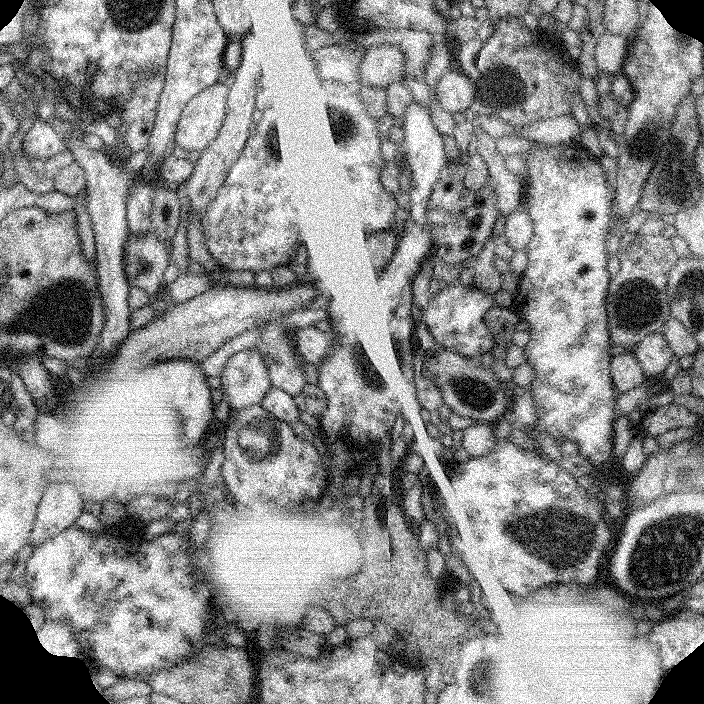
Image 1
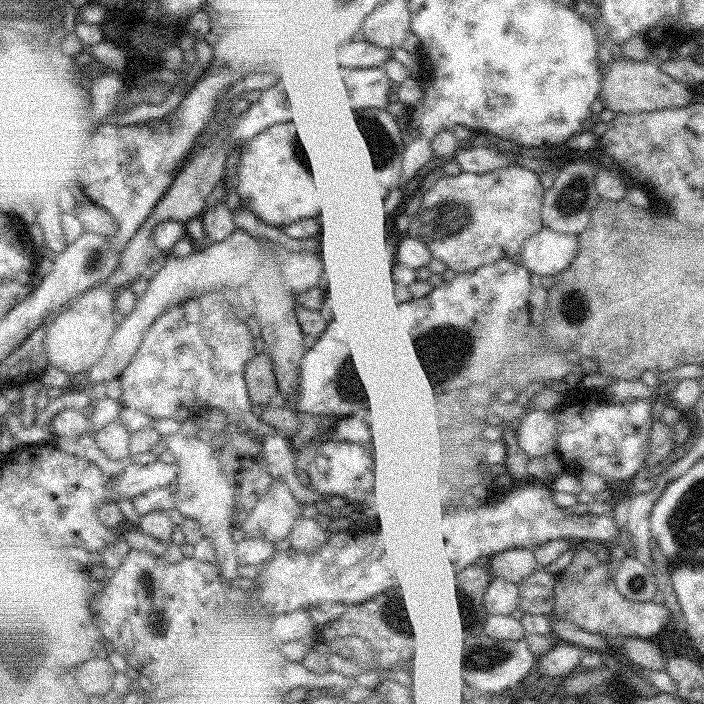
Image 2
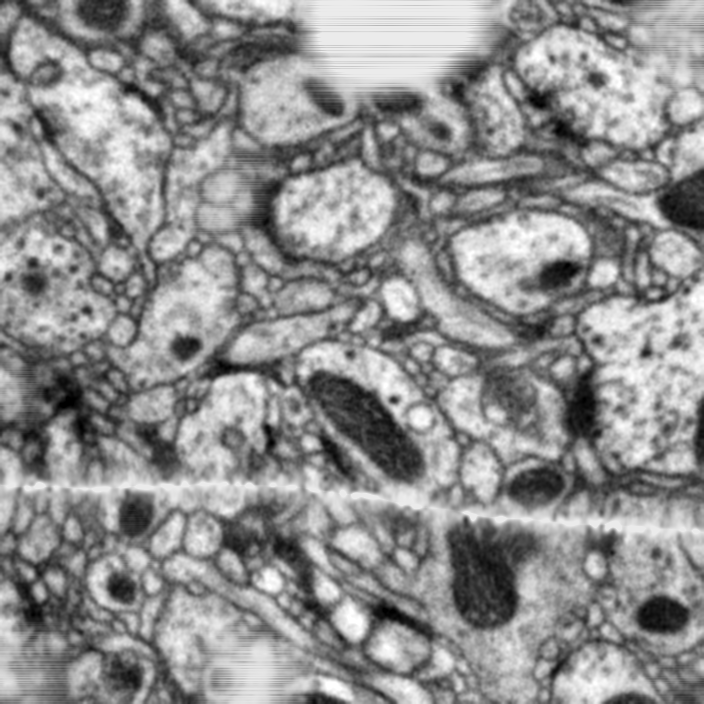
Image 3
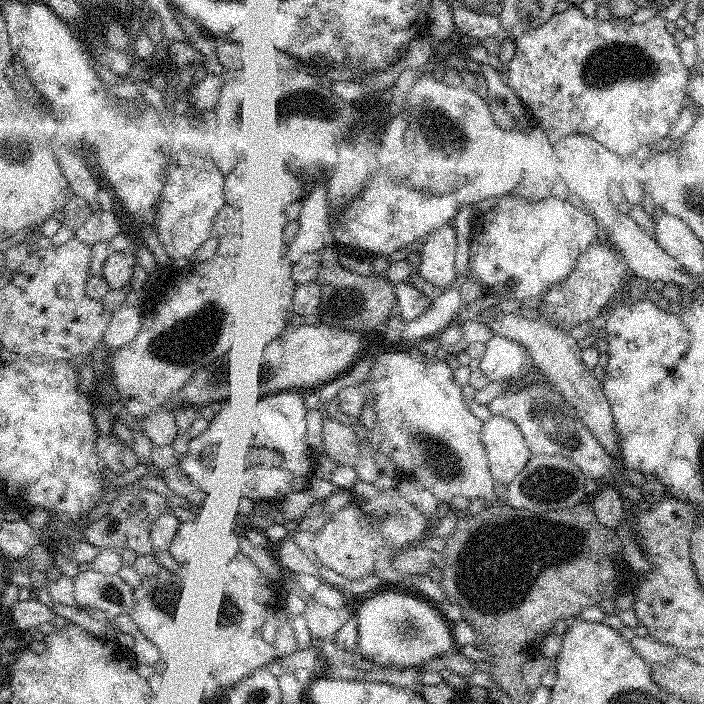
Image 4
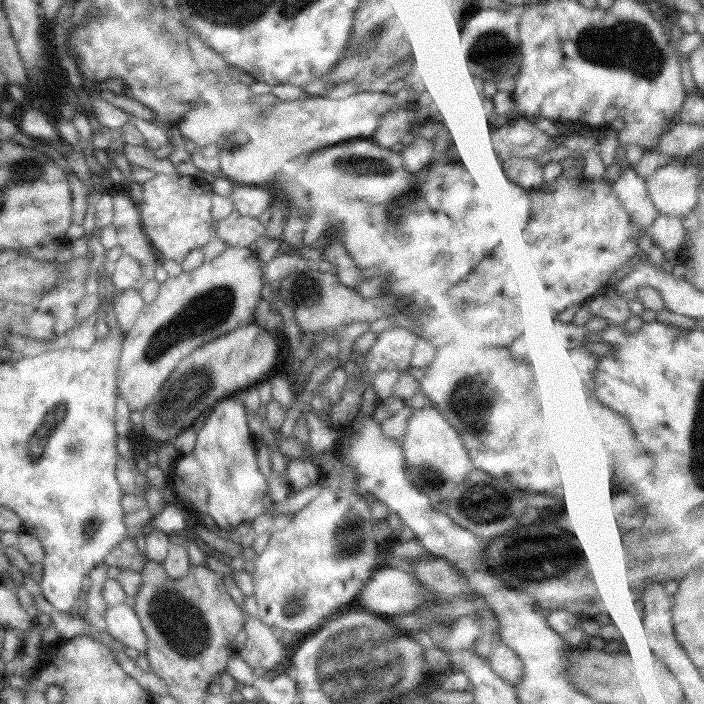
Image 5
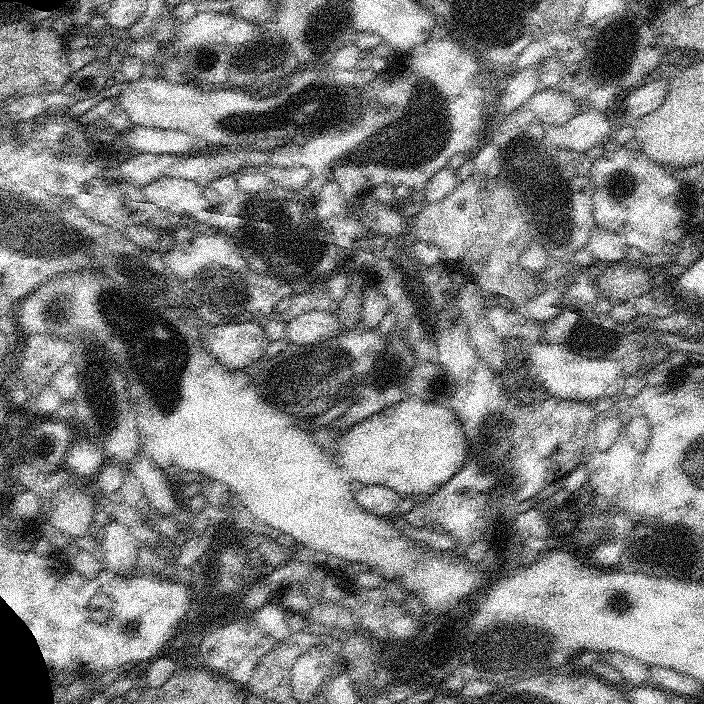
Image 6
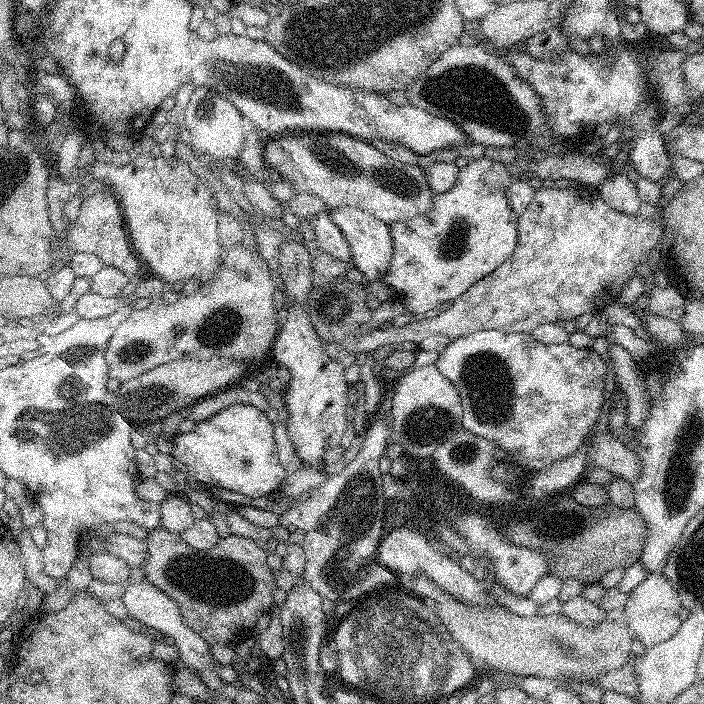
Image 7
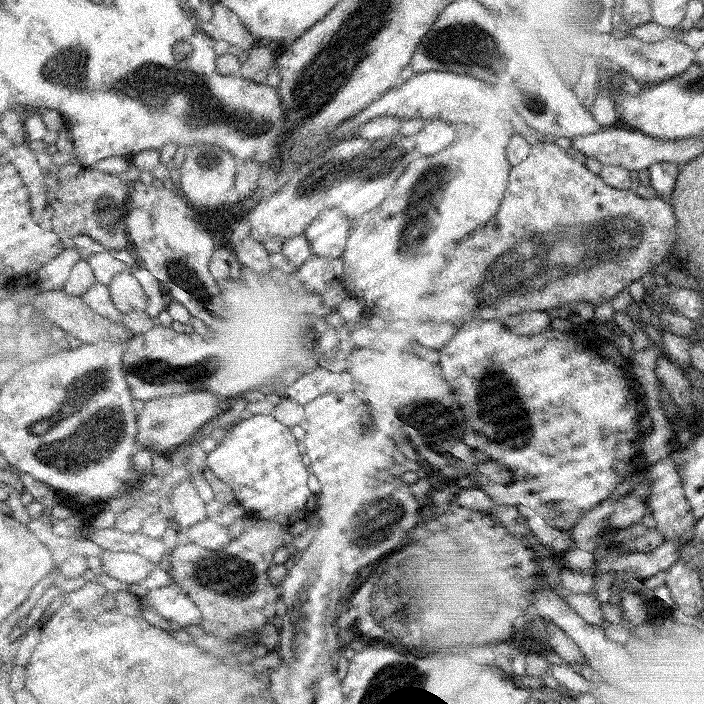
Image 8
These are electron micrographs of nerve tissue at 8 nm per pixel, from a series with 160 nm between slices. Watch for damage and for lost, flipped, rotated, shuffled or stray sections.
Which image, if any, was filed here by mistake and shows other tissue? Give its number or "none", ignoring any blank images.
6

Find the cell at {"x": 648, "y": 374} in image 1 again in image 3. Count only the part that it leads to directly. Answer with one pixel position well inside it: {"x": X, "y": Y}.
{"x": 170, "y": 536}

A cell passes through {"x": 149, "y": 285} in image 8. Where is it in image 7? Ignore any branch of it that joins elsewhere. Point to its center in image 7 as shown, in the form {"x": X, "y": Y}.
{"x": 52, "y": 417}

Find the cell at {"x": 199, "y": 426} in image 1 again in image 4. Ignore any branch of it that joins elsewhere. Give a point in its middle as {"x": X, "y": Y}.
{"x": 521, "y": 250}

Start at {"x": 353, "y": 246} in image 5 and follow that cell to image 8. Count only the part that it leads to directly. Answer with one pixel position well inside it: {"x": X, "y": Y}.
{"x": 330, "y": 233}

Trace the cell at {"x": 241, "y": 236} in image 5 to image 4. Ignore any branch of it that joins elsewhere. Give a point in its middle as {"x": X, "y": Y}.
{"x": 230, "y": 222}

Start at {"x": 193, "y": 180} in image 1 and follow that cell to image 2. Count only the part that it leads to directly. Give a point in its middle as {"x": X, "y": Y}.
{"x": 233, "y": 261}

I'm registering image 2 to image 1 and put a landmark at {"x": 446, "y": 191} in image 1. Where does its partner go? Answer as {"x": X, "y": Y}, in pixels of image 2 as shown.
{"x": 227, "y": 478}

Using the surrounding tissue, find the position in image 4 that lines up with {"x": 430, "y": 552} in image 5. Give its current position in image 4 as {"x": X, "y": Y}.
{"x": 487, "y": 533}

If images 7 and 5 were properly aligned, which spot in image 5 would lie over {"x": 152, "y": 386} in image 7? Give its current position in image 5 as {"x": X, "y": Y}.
{"x": 157, "y": 401}

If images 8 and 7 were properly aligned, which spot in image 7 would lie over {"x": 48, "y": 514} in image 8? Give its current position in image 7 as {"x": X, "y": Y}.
{"x": 28, "y": 504}

